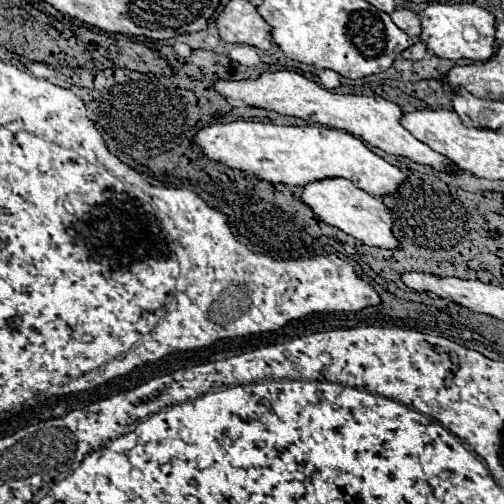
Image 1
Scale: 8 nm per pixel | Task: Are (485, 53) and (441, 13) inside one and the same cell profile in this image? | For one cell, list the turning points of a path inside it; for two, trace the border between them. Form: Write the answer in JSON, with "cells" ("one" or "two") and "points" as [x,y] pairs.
{"cells":"one","points":[[473,55],[445,23]]}

